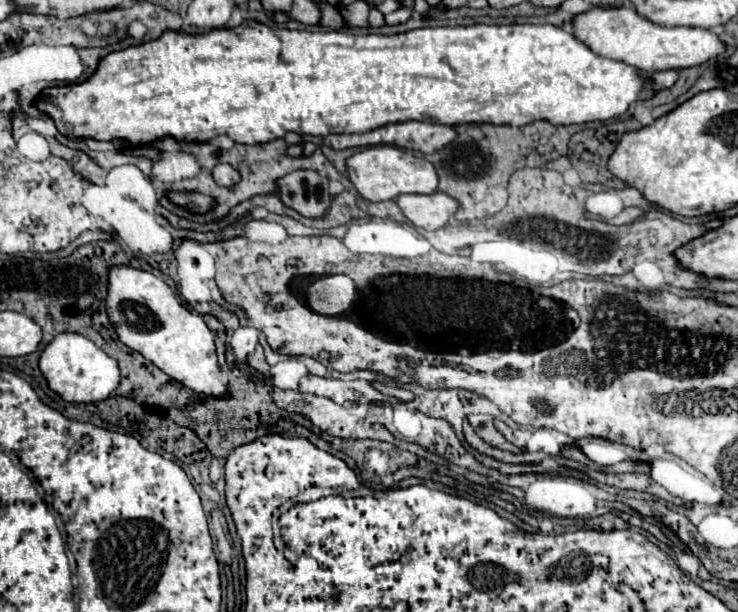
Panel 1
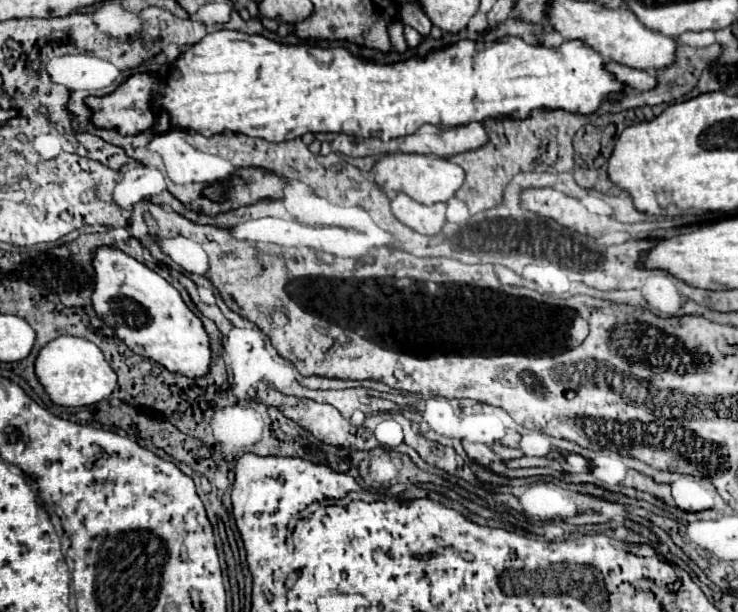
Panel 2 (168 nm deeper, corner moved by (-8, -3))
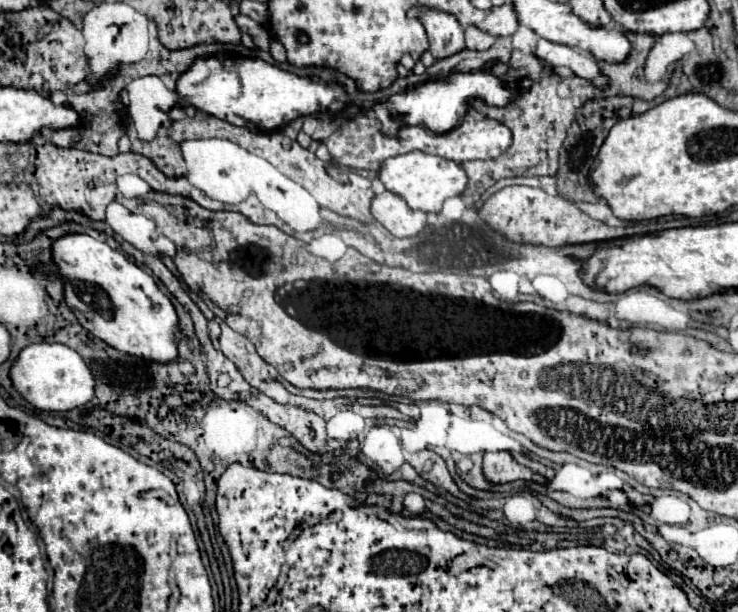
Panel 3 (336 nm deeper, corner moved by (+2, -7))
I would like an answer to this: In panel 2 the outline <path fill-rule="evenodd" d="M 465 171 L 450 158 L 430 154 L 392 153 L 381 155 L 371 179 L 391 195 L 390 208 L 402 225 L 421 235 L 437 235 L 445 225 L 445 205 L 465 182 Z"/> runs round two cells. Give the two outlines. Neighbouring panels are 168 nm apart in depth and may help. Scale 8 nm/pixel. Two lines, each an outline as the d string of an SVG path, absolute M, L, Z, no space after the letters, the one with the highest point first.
M392 153L381 155L373 166L371 179L386 191L388 195L405 193L405 195L422 203L433 205L449 201L465 182L465 171L450 158L437 157L430 154Z
M405 193L391 195L390 208L402 225L421 235L437 235L445 225L445 203L422 205Z

